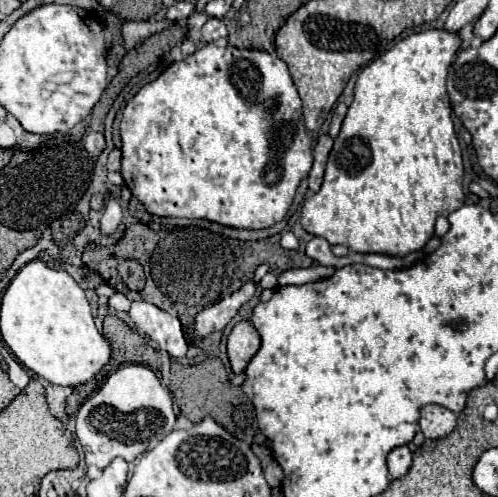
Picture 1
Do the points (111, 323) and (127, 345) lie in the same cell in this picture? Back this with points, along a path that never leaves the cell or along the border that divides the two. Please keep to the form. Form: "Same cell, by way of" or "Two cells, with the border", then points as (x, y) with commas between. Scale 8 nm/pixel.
Same cell, by way of (125, 331)

